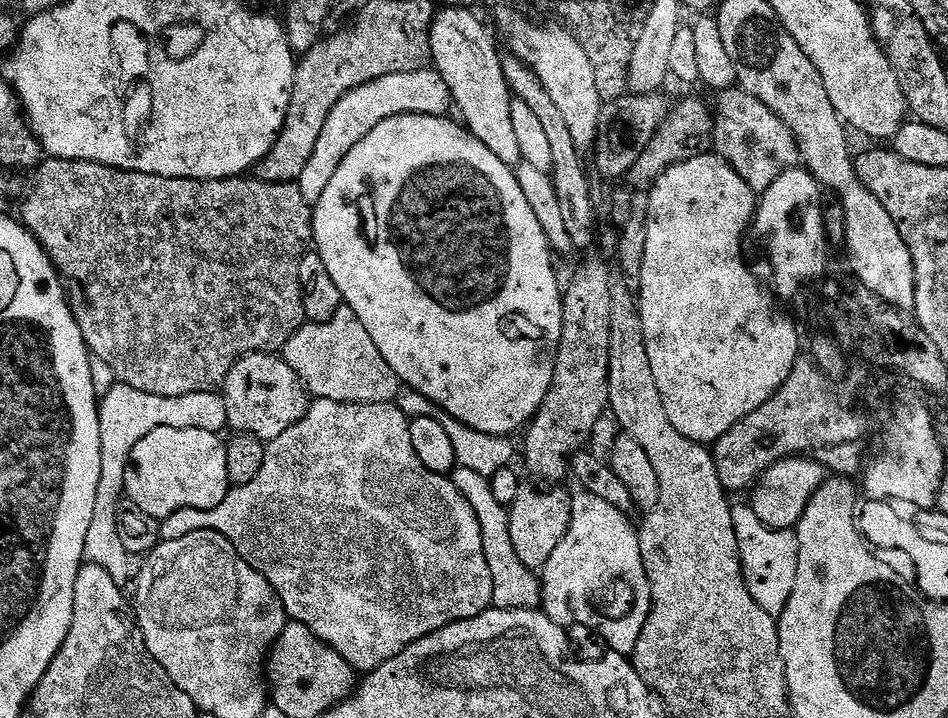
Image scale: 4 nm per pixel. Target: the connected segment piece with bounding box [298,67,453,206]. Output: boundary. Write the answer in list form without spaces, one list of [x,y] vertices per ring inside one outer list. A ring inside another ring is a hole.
[[[431,67],[402,74],[390,74],[350,90],[333,106],[331,114],[322,126],[318,146],[314,146],[314,154],[310,154],[306,162],[306,170],[302,170],[298,181],[299,199],[305,204],[316,205],[322,198],[322,190],[330,186],[330,178],[334,178],[334,170],[338,170],[346,154],[350,154],[350,150],[354,150],[354,146],[358,146],[358,142],[366,138],[366,134],[370,134],[370,130],[378,126],[378,122],[406,114],[442,116],[449,111],[447,108],[452,107],[452,95],[446,82],[439,72]]]

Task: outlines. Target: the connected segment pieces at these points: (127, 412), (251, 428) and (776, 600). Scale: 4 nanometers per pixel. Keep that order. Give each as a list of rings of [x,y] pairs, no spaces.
[[[116,382],[101,399],[99,416],[99,436],[104,436],[102,450],[102,478],[98,478],[98,498],[94,498],[94,518],[90,530],[86,530],[84,558],[89,564],[102,566],[110,578],[118,585],[129,583],[128,560],[130,554],[118,538],[116,511],[120,508],[124,491],[124,471],[128,465],[128,456],[136,445],[136,436],[146,437],[156,429],[164,428],[164,412],[172,412],[172,396],[148,394],[132,386]]]
[[[251,352],[249,356],[242,357],[224,379],[222,395],[226,404],[227,427],[233,433],[256,436],[265,442],[286,434],[286,430],[290,430],[290,426],[294,426],[294,422],[298,422],[308,413],[310,403],[309,393],[295,370],[284,361],[283,355],[271,352]]]
[[[751,503],[735,505],[732,508],[732,521],[738,538],[740,565],[744,571],[744,581],[758,606],[766,610],[766,614],[777,618],[786,610],[786,602],[790,602],[790,594],[794,590],[796,571],[798,570],[798,542],[795,531],[787,528],[767,528],[754,514]]]

